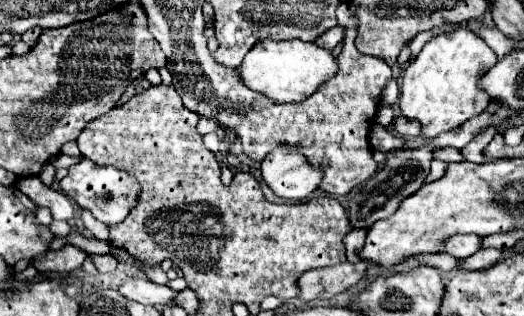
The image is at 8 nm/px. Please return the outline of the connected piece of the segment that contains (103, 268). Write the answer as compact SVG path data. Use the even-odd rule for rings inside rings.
M92 254L90 258L92 258L94 266L98 268L98 272L102 272L102 274L110 274L110 272L116 270L118 262L116 262L116 258L112 254Z

